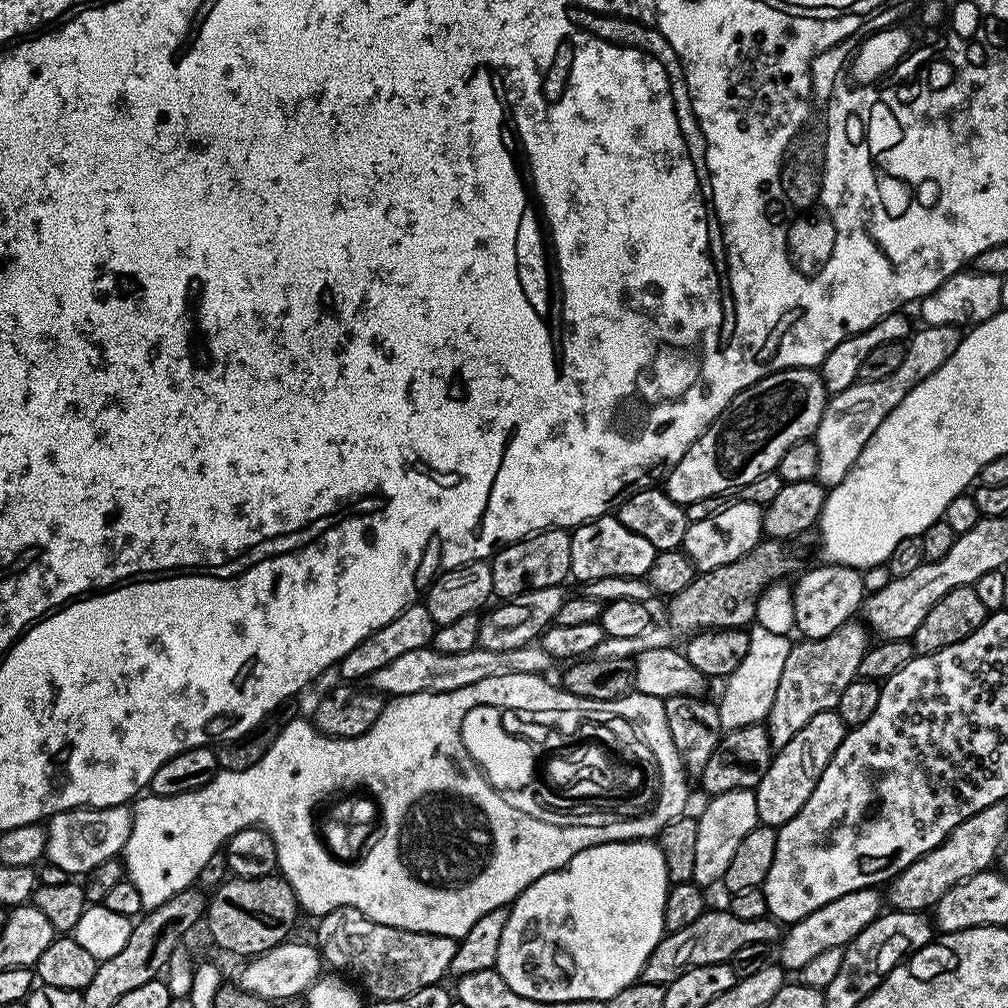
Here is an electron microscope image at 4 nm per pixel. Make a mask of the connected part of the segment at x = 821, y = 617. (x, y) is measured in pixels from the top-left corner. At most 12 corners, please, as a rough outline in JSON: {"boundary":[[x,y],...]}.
{"boundary":[[820,562],[792,588],[794,628],[817,640],[864,603],[861,569]]}

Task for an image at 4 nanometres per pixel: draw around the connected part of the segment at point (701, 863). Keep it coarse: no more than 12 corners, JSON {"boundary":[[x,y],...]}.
{"boundary":[[751,788],[713,796],[696,820],[691,883],[723,881],[758,827]]}

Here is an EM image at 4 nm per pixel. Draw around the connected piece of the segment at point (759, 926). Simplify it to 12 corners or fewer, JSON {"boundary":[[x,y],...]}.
{"boundary":[[706,910],[661,938],[640,980],[667,986],[742,946],[779,941],[771,918]]}

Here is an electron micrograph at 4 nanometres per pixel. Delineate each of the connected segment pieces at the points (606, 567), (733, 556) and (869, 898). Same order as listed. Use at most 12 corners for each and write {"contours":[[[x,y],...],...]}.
{"contours":[[[615,515],[571,529],[579,582],[647,577],[657,550]],[[737,499],[693,519],[682,551],[697,573],[738,562],[764,536],[764,510]],[[879,887],[787,925],[778,963],[799,970],[882,915]]]}

